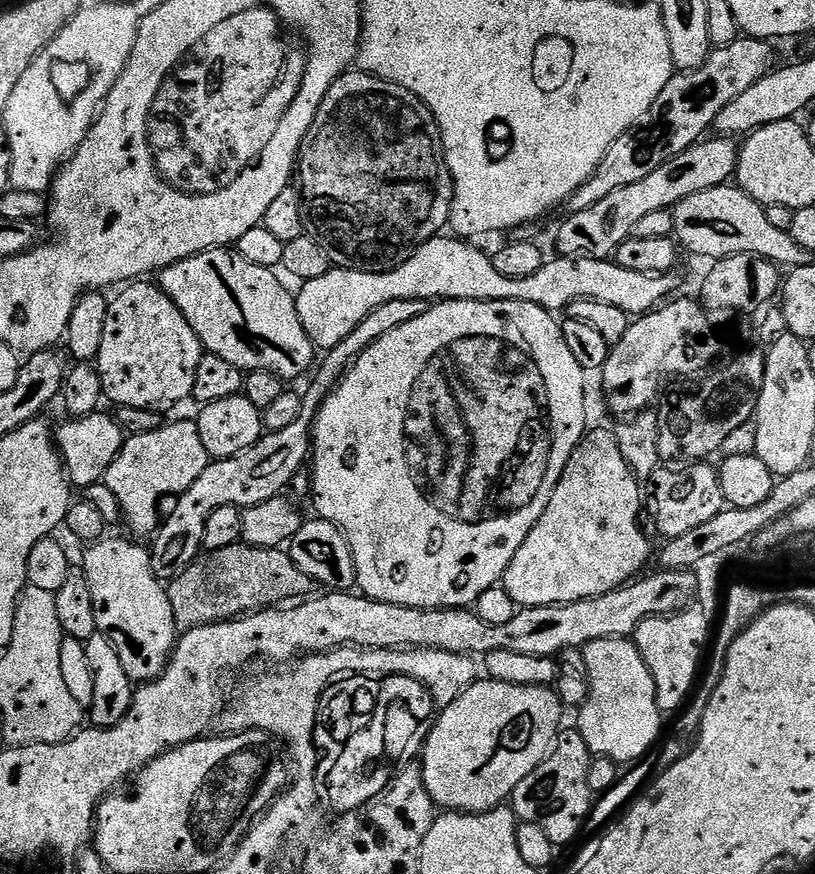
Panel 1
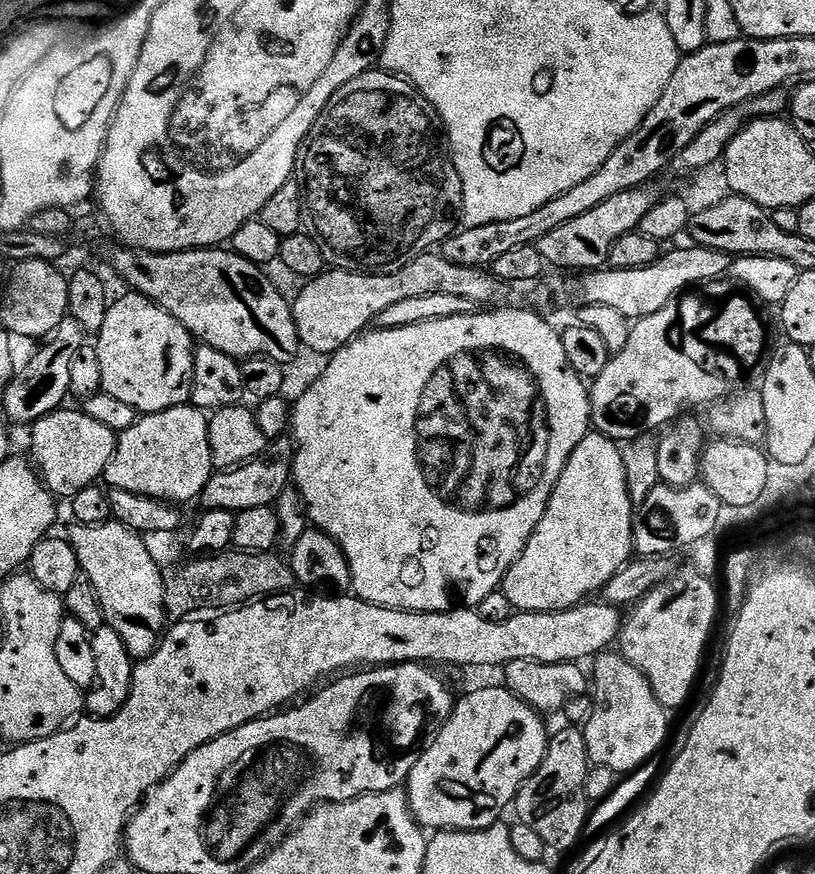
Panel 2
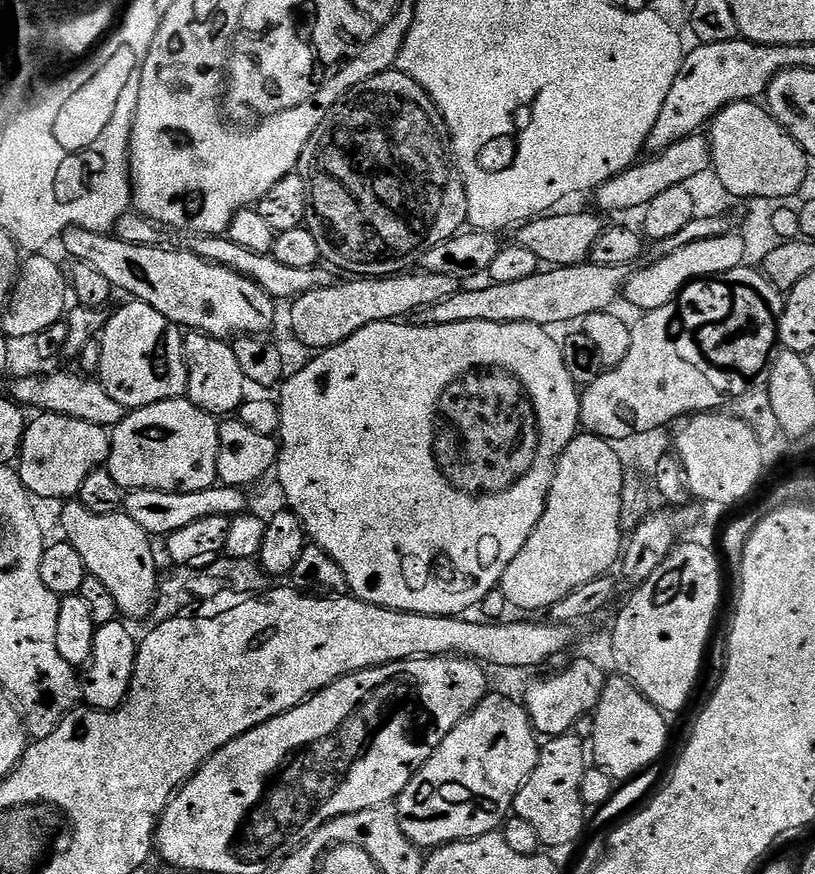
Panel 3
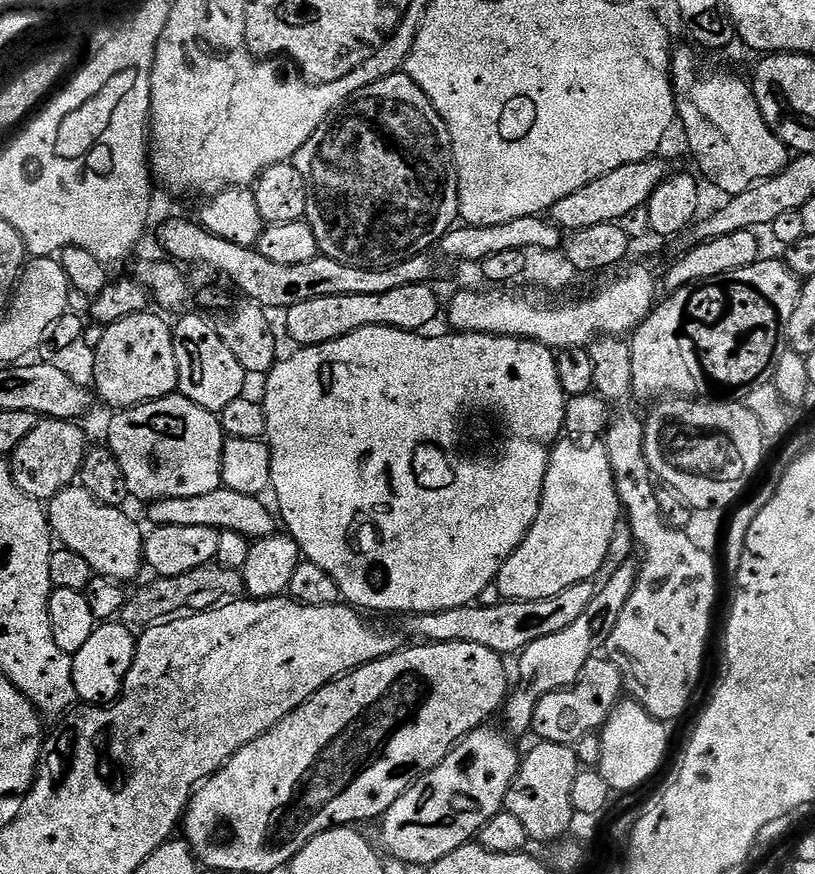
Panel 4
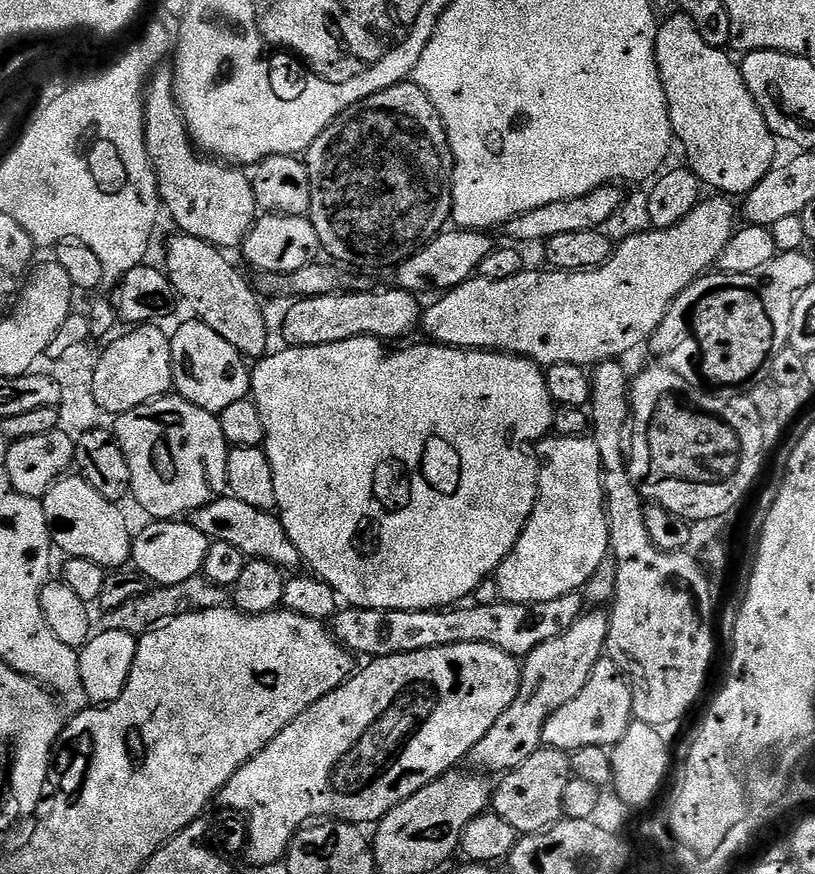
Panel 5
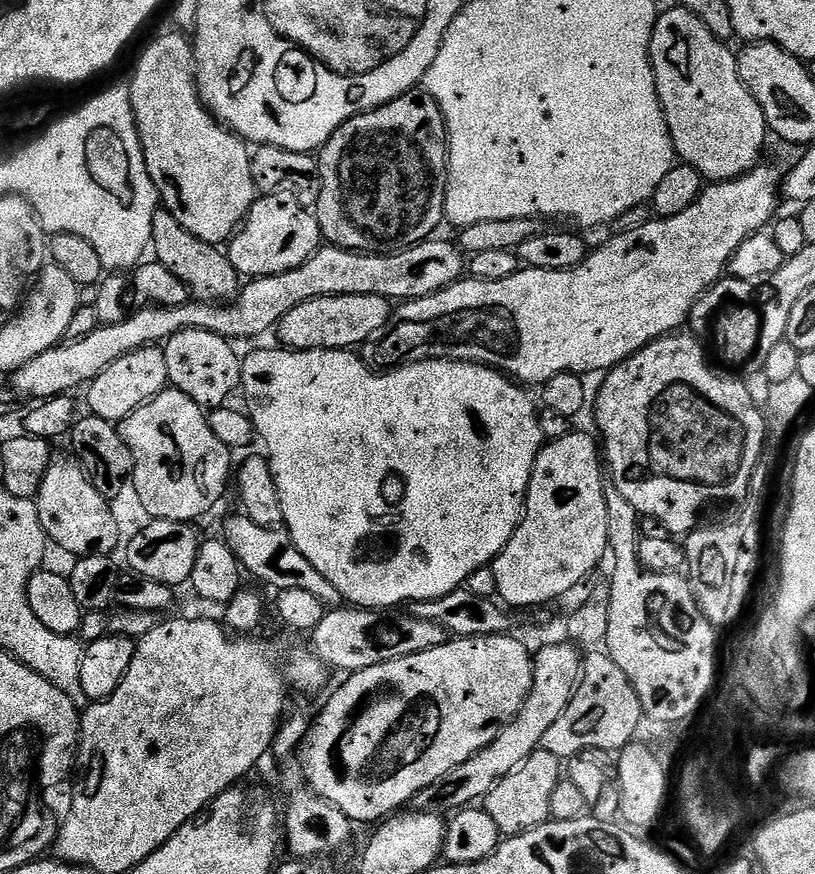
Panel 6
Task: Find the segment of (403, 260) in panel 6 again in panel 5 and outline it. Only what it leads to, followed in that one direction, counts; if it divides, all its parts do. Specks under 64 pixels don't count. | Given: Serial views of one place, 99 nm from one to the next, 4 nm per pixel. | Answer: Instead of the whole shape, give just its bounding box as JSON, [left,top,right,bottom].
[395,230,494,294]

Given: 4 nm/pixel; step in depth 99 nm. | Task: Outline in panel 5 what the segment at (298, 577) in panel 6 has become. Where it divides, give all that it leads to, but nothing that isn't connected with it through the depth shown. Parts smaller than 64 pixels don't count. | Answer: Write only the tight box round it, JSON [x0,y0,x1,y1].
[190,494,301,570]

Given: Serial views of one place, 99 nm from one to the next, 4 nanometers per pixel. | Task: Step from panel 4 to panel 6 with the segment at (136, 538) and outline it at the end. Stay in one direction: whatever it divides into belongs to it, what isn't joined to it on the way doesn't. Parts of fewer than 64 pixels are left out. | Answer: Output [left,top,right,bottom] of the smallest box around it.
[34,459,120,558]

